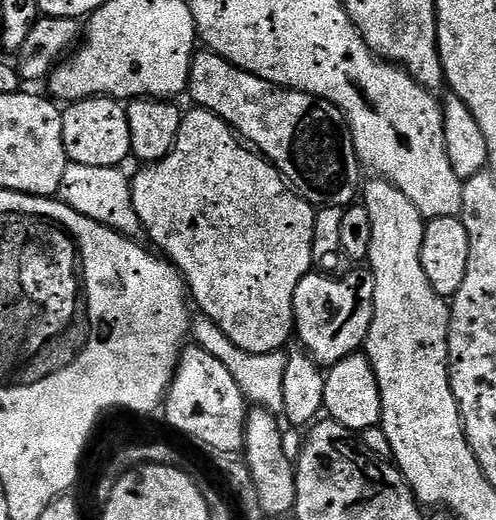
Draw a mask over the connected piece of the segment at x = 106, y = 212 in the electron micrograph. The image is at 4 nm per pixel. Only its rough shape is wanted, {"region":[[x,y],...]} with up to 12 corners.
{"region":[[65,167],[71,210],[140,241],[130,177],[121,168]]}

